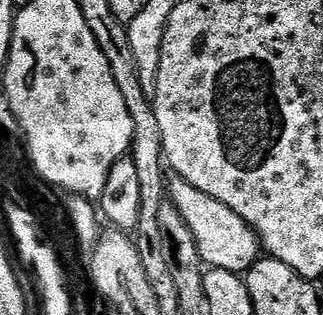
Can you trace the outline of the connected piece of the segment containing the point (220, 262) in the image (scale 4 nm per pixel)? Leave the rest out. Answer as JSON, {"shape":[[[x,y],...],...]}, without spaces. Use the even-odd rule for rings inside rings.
{"shape":[[[173,175],[167,181],[166,192],[193,231],[198,244],[198,254],[208,268],[221,268],[244,274],[261,258],[262,249],[256,232],[234,210],[230,210],[230,206],[222,206],[218,198],[202,194],[198,186],[190,186],[190,182],[186,182],[178,175]]]}

